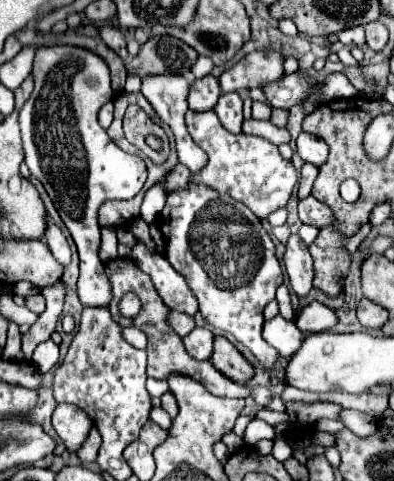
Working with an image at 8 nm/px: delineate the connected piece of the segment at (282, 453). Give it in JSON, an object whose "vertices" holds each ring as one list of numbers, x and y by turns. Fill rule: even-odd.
{"vertices":[[275,439,272,450,272,455,280,462,284,462,292,455,292,447,289,445,286,439]]}

